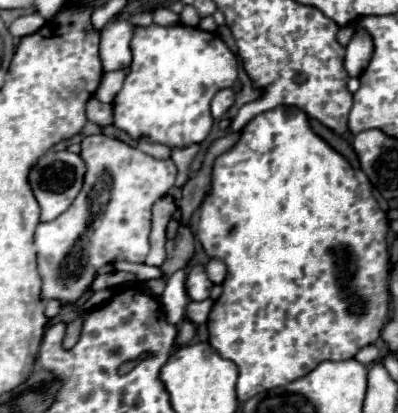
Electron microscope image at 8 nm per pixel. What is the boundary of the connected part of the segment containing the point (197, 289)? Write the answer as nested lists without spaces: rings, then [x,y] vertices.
[[[196,264],[190,268],[188,278],[186,278],[186,292],[190,296],[190,300],[206,300],[210,298],[210,290],[212,290],[212,282],[206,276],[206,270],[202,264]]]

